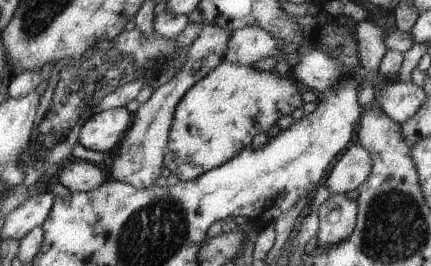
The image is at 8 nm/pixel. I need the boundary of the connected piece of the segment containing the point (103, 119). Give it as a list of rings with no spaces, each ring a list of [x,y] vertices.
[[[125,107],[97,112],[83,123],[78,143],[94,152],[114,152],[131,122],[132,113]]]

